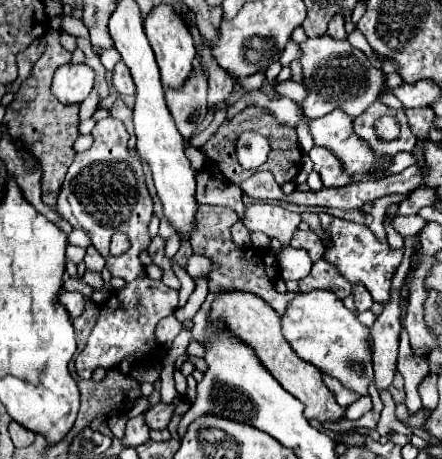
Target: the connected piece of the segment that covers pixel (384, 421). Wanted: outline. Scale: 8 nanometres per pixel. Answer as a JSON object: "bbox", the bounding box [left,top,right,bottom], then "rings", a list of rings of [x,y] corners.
{"bbox":[376,390,413,437],"rings":[[[380,390],[380,398],[384,404],[384,408],[380,414],[380,418],[376,427],[376,431],[380,436],[387,435],[390,431],[397,431],[407,437],[412,437],[413,432],[407,428],[402,422],[395,416],[396,404],[392,398],[392,395],[386,390]]]}

